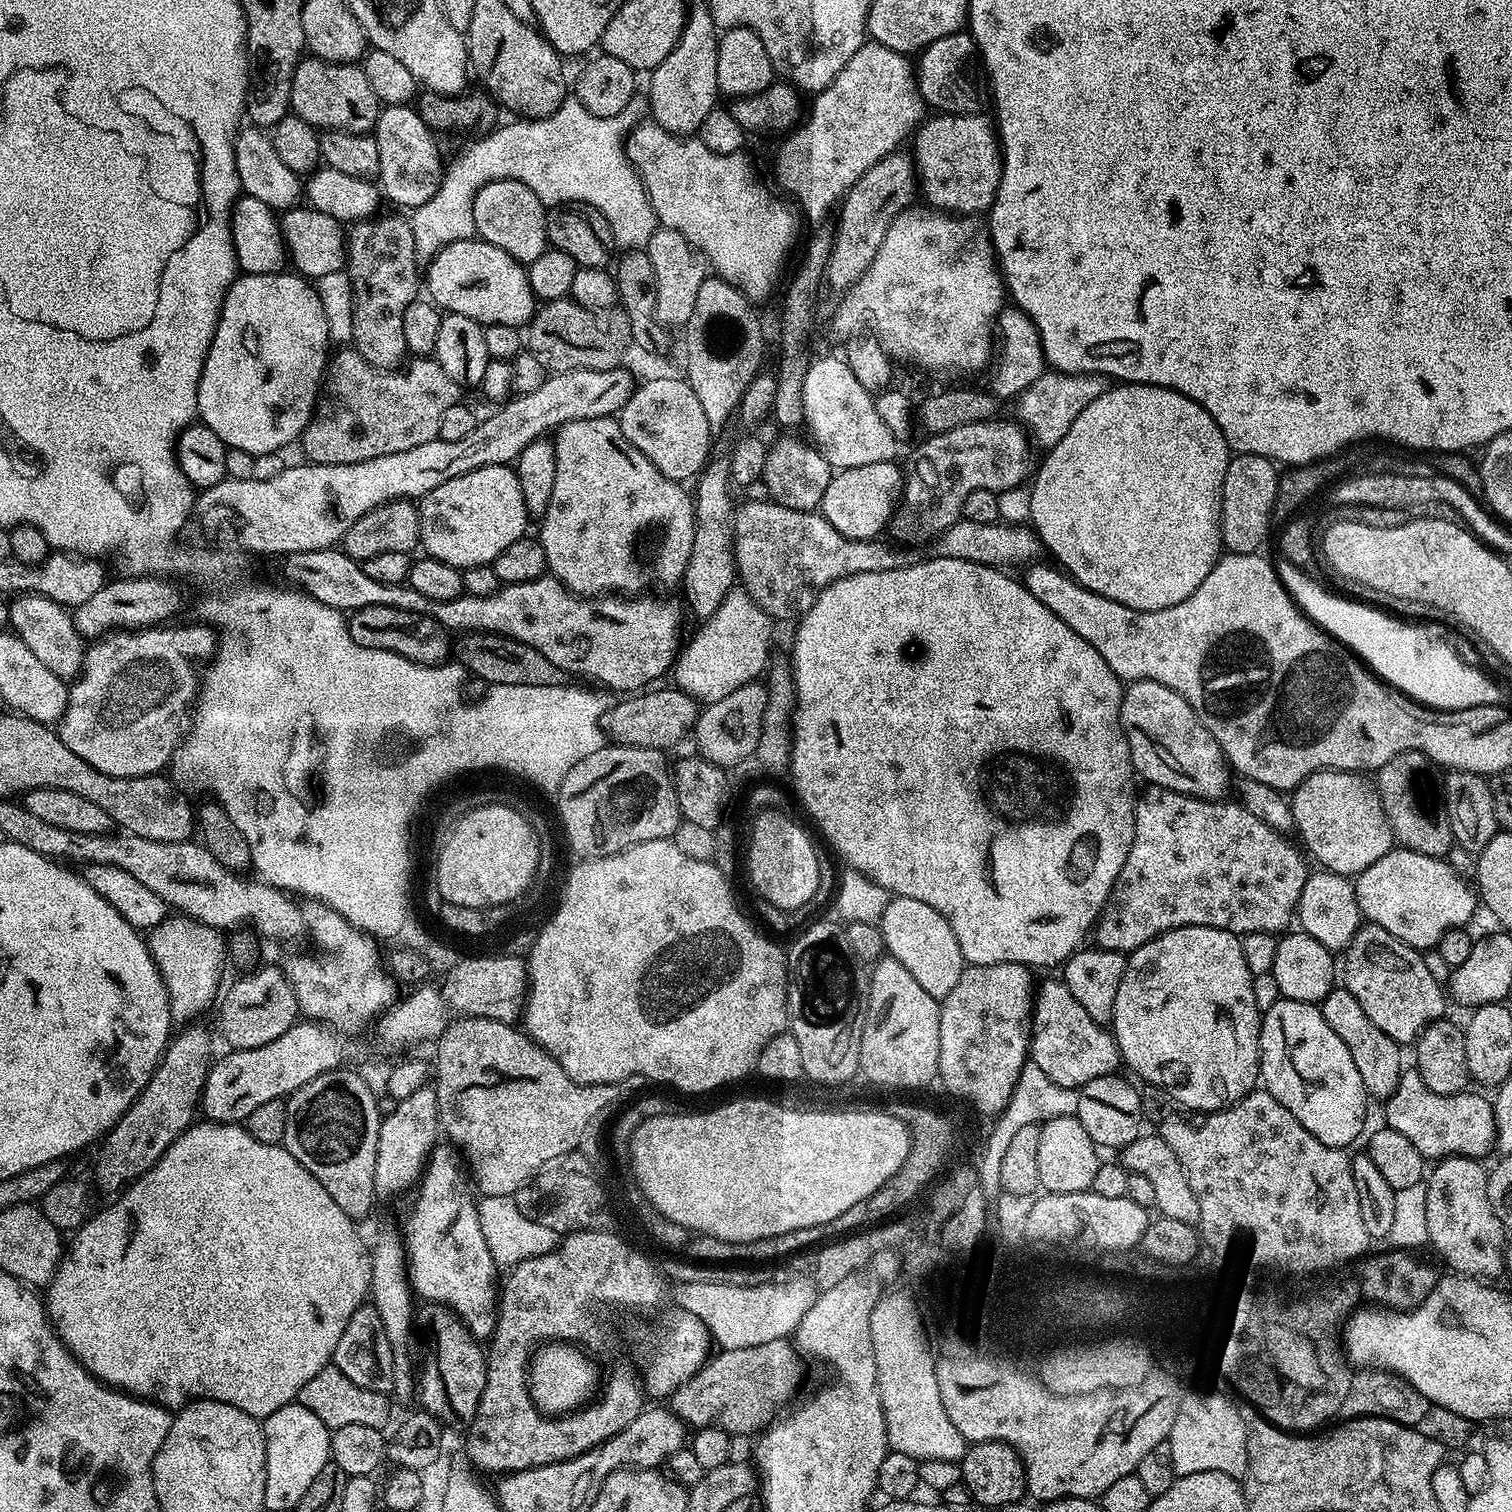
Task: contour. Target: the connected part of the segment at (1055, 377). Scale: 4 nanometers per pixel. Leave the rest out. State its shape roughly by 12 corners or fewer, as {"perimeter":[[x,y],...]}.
{"perimeter":[[1045,370],[1015,397],[1041,449],[1107,392],[1109,377]]}

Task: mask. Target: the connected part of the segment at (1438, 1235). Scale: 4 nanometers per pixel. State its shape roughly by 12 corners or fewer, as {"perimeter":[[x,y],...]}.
{"perimeter":[[1446,1156],[1427,1173],[1426,1230],[1456,1274],[1505,1275],[1489,1169]]}

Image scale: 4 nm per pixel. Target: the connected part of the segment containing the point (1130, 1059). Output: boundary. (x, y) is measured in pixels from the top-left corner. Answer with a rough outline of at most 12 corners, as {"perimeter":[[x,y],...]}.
{"perimeter":[[1172,928],[1127,957],[1121,1061],[1185,1109],[1260,1080],[1237,933]]}

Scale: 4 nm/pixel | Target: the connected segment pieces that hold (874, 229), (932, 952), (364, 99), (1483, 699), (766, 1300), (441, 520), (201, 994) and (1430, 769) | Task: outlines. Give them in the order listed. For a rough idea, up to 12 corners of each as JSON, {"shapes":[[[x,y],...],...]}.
{"shapes":[[[911,155],[883,156],[838,205],[827,287],[862,278],[918,192]],[[892,896],[884,951],[941,1002],[966,961],[950,922]],[[309,55],[290,108],[325,132],[368,134],[381,110],[363,67]],[[1281,559],[1288,595],[1381,681],[1430,707],[1502,692],[1436,622],[1332,593]],[[804,1280],[676,1288],[721,1349],[791,1337],[814,1294]],[[482,466],[419,501],[421,549],[491,565],[530,523],[515,467]],[[183,914],[151,929],[148,948],[176,1022],[217,999],[215,931]],[[1418,751],[1376,788],[1395,841],[1427,856],[1454,845],[1446,786]]]}

